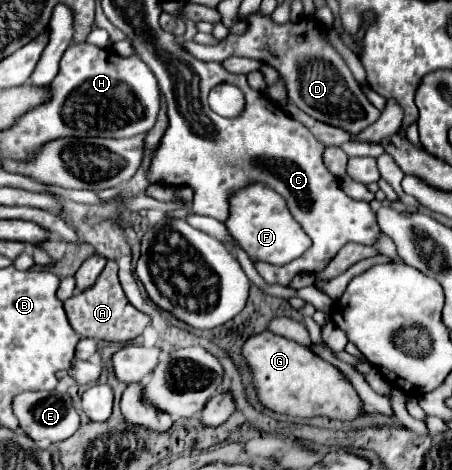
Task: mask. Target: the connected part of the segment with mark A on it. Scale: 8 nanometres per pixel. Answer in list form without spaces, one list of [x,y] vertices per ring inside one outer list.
[[[106,262],[106,268],[98,276],[96,284],[64,302],[64,310],[68,316],[70,326],[82,336],[82,338],[94,338],[94,340],[108,340],[108,342],[126,342],[136,338],[144,326],[150,324],[150,316],[136,310],[124,296],[122,286],[118,282],[118,268],[116,262]]]

